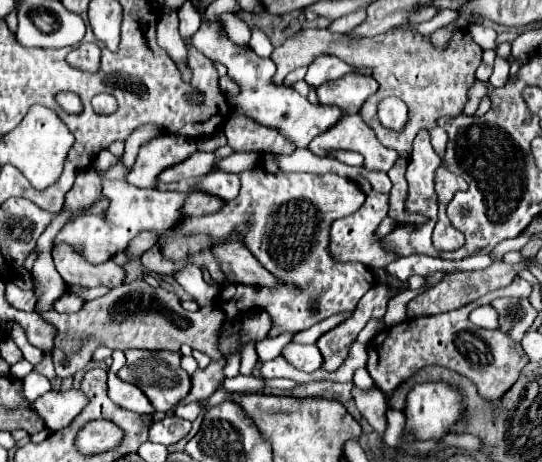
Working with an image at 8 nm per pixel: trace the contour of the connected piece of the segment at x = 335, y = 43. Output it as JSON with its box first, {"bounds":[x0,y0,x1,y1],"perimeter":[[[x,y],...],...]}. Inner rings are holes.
{"bounds":[271,29,483,157],"perimeter":[[[305,29],[305,31],[295,33],[293,37],[289,37],[281,47],[277,47],[271,53],[271,59],[276,65],[273,82],[277,85],[283,84],[285,75],[289,71],[309,65],[319,55],[335,55],[349,65],[373,69],[373,77],[377,79],[379,89],[375,95],[371,95],[363,103],[359,115],[375,131],[377,139],[383,145],[397,149],[401,157],[409,157],[412,152],[413,139],[421,129],[429,131],[433,149],[439,155],[445,153],[447,133],[437,125],[437,121],[441,117],[455,117],[461,113],[463,105],[469,99],[469,87],[473,87],[473,83],[475,83],[475,71],[481,65],[481,53],[483,53],[483,49],[471,41],[467,29],[455,31],[455,35],[445,51],[435,51],[421,33],[415,33],[409,29],[391,29],[383,35],[375,35],[369,39],[349,39],[347,35],[331,33],[327,29]],[[389,95],[403,99],[409,107],[409,123],[407,123],[405,131],[401,131],[401,133],[385,129],[377,117],[379,101],[383,101]]]}

